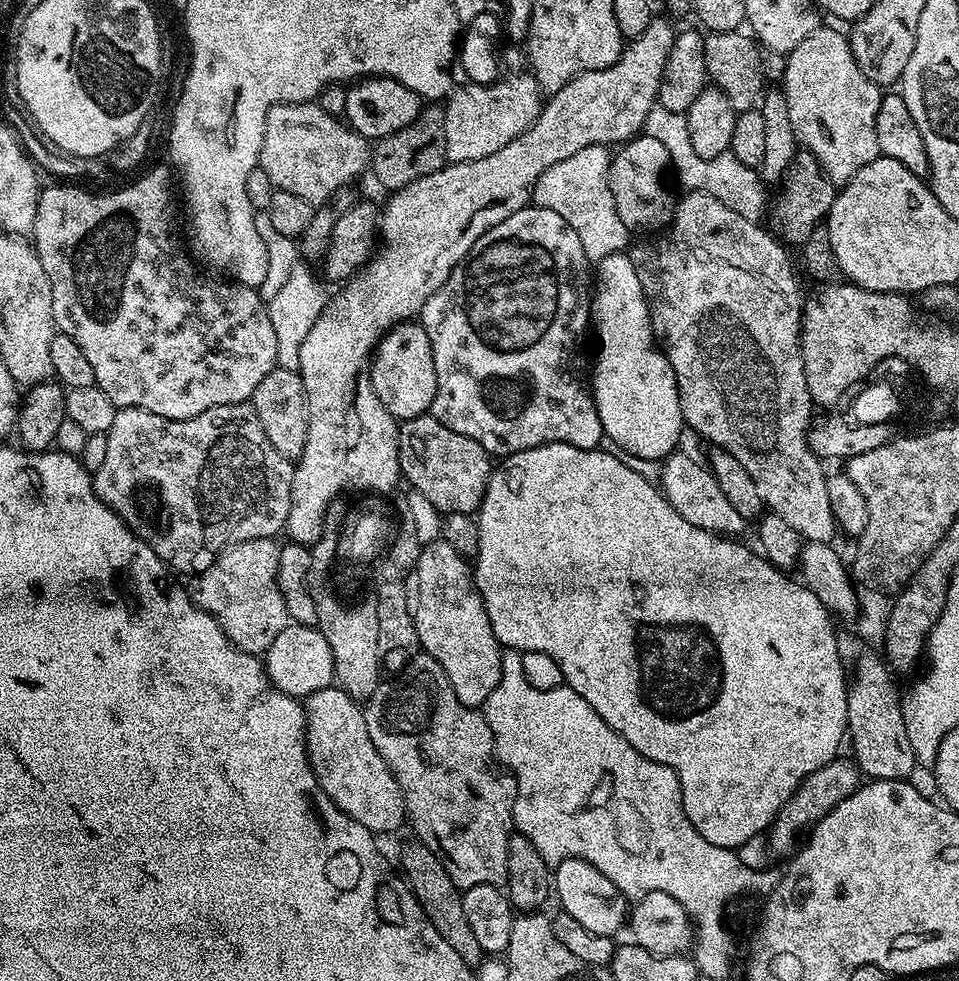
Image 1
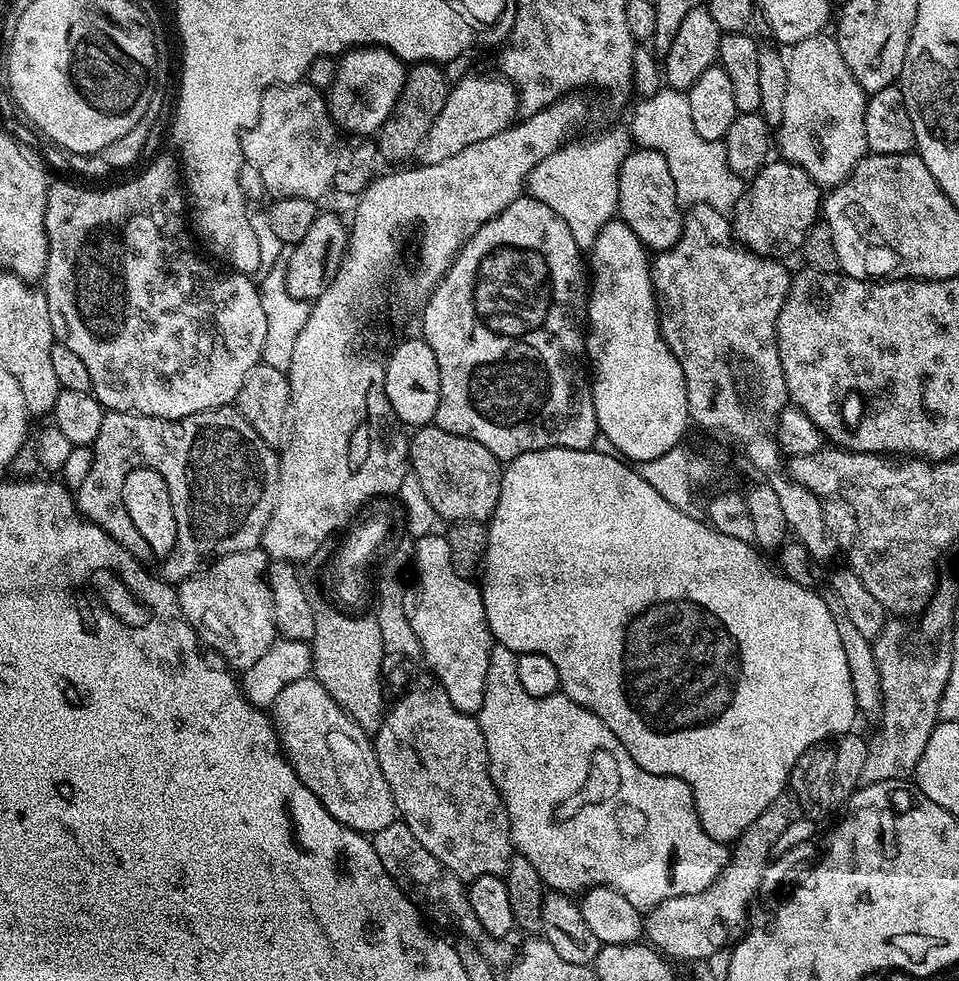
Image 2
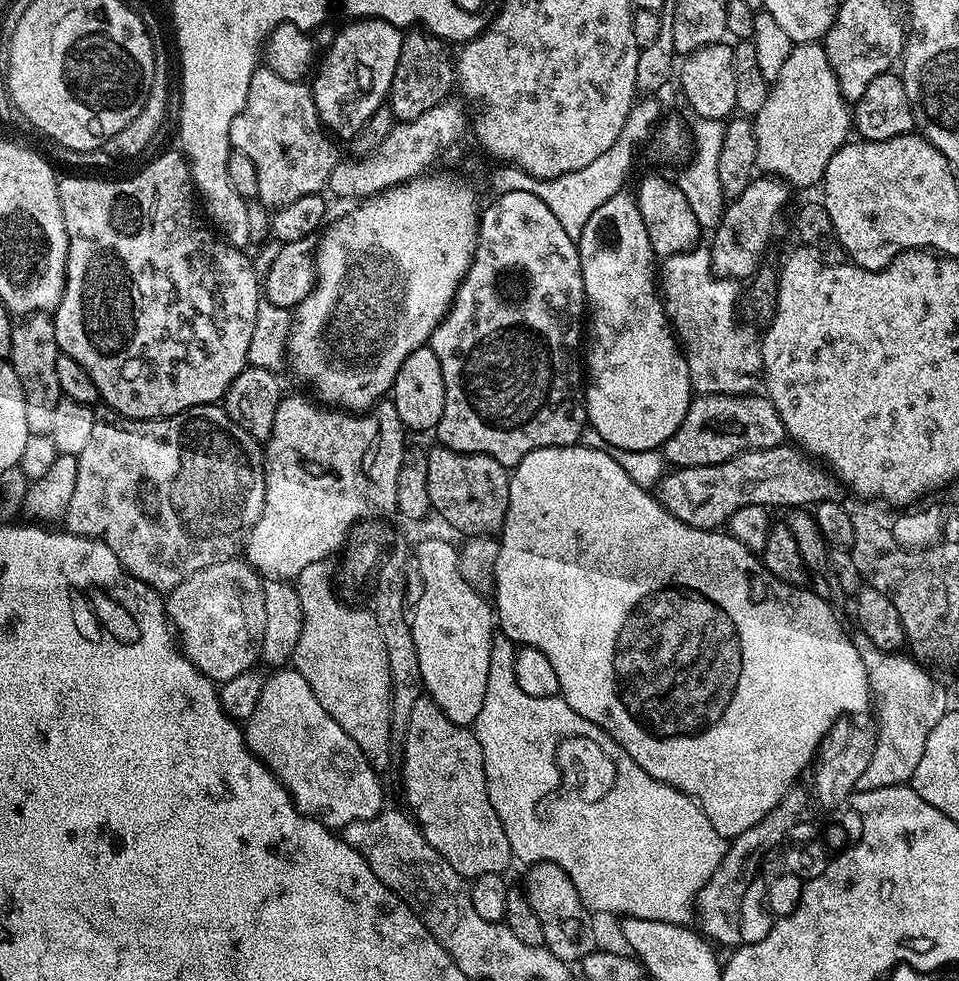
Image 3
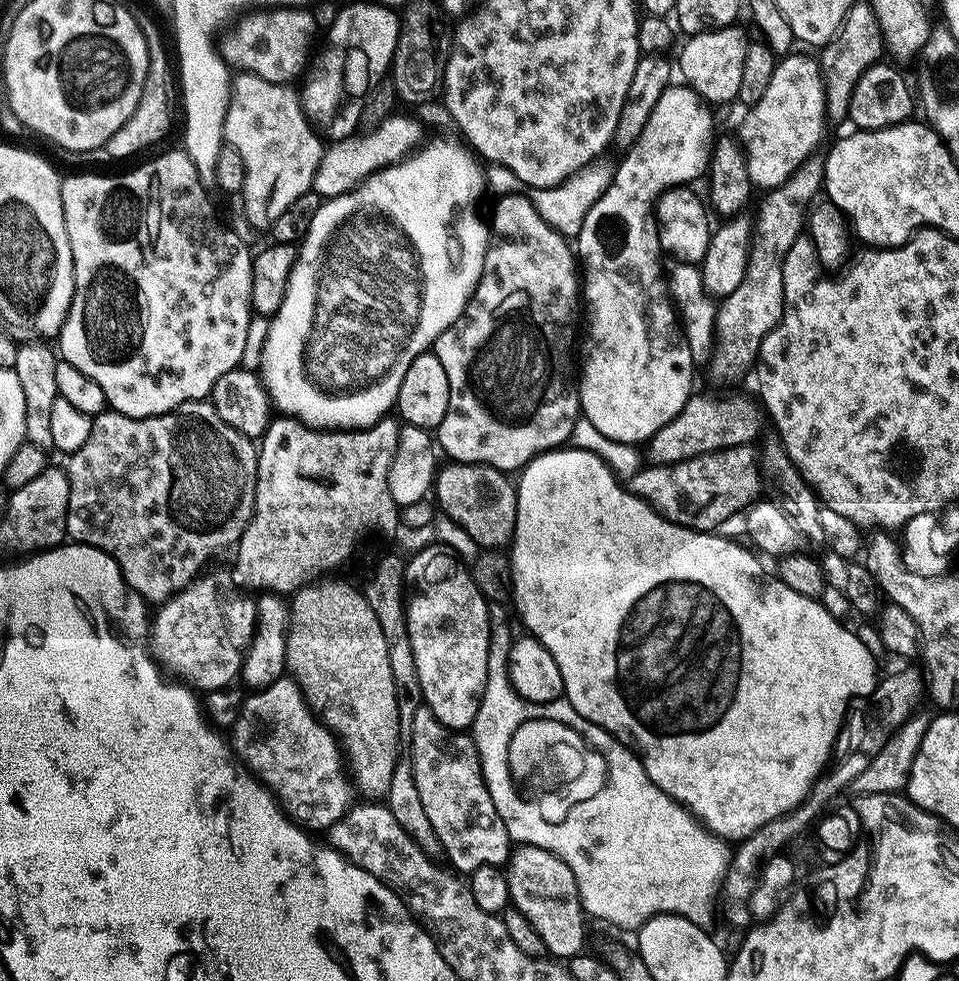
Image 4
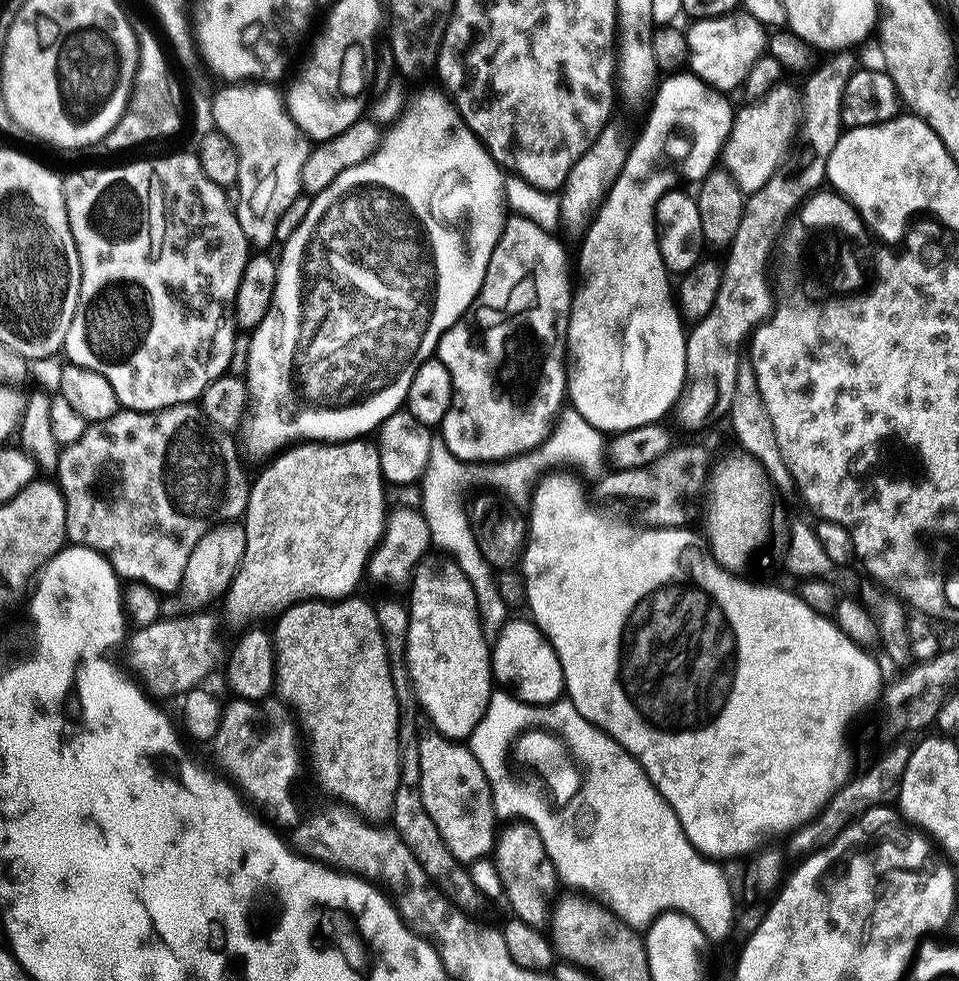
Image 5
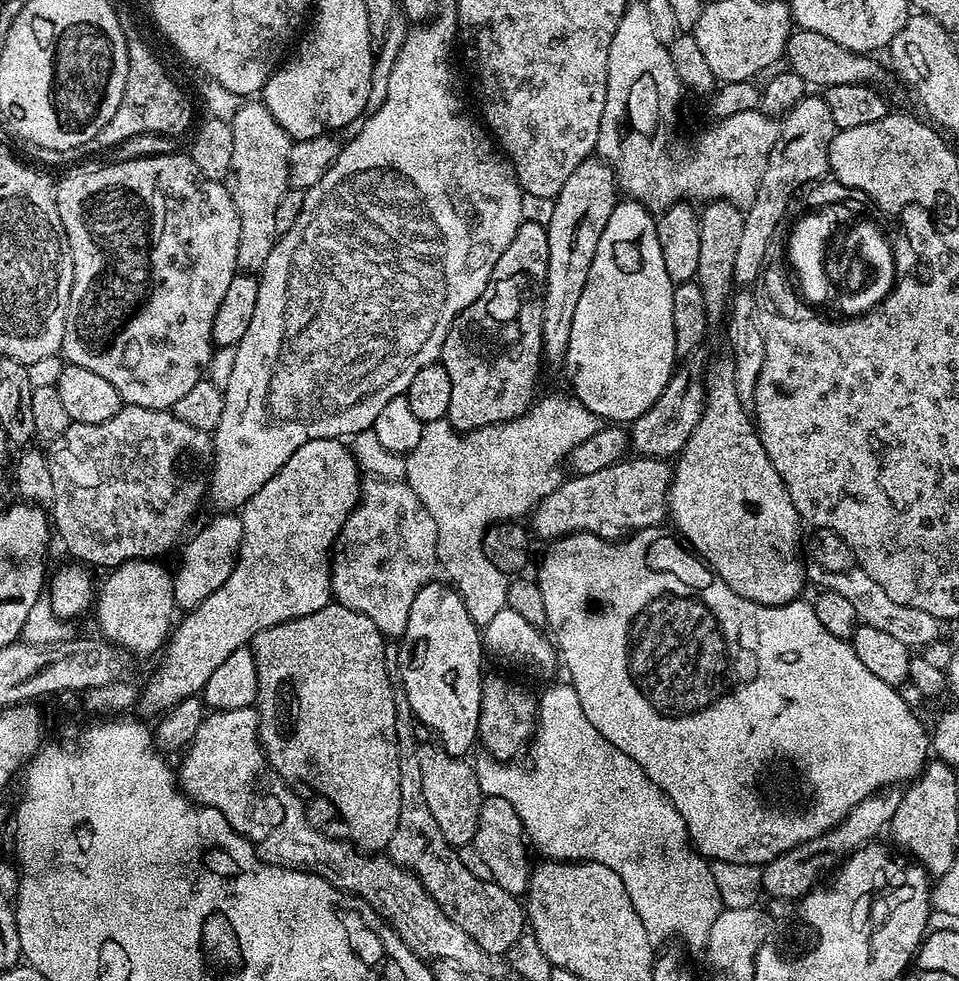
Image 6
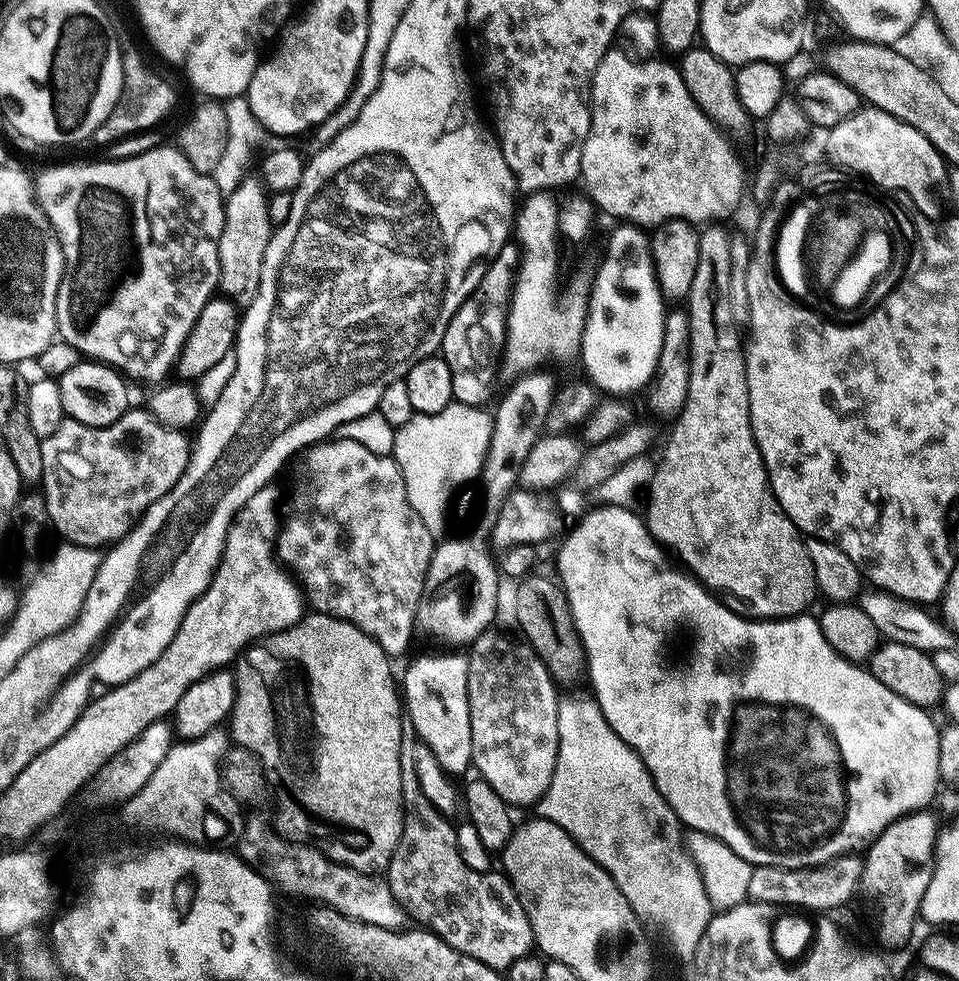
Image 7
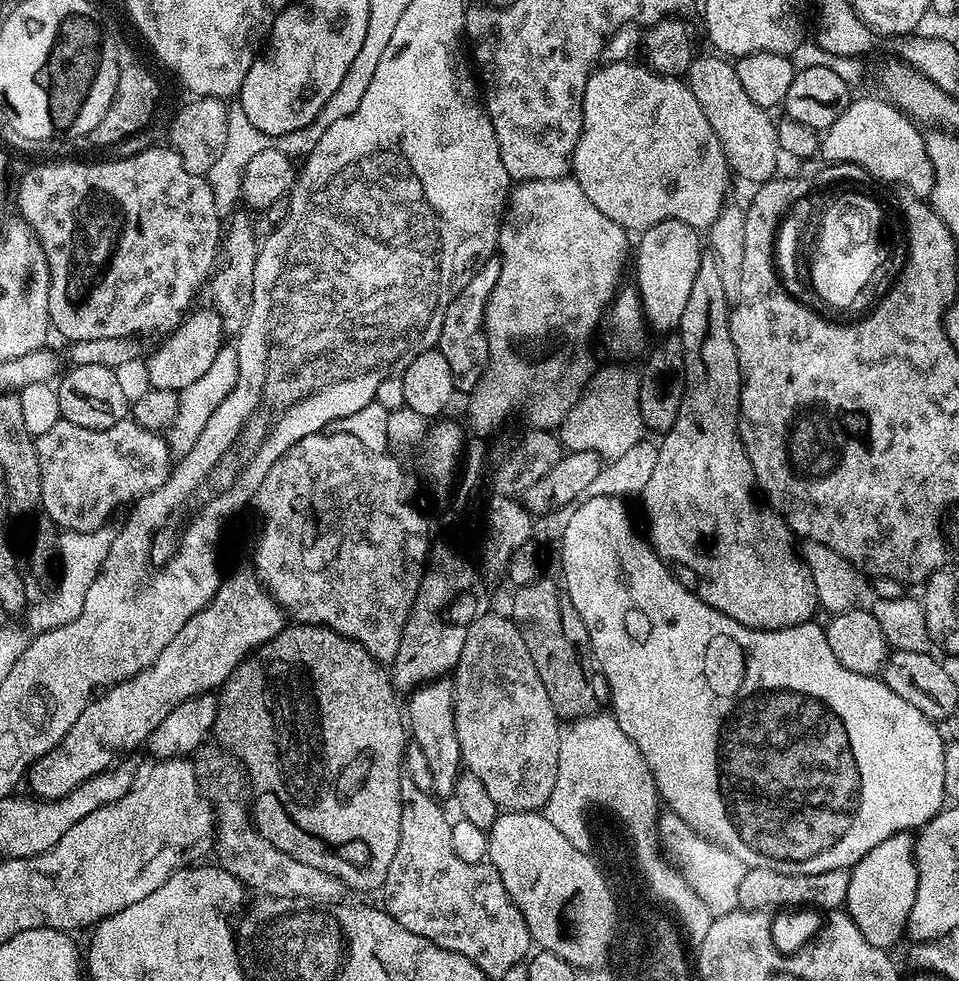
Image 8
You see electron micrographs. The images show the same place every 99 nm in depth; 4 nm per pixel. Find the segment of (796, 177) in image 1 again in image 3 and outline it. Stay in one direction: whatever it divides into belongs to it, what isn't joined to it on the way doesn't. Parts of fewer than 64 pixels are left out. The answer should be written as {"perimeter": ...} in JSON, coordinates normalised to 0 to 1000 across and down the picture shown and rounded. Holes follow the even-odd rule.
{"perimeter":[[[792,177],[784,182],[778,194],[774,194],[774,198],[762,201],[751,228],[741,238],[742,271],[748,281],[769,287],[776,287],[779,281],[780,284],[787,282],[790,274],[798,268],[797,252],[801,249],[801,240],[809,232],[809,219],[821,206],[822,195],[824,192],[819,185]]]}

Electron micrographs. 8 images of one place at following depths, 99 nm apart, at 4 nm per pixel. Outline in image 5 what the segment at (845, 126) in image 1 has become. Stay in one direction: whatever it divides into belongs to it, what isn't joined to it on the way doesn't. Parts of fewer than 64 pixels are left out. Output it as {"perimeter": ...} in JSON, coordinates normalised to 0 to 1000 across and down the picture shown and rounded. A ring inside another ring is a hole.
{"perimeter":[[[814,84],[795,101],[777,107],[763,119],[763,131],[753,156],[753,171],[762,177],[778,198],[783,198],[803,186],[803,177],[807,177],[809,170],[823,158],[834,129],[836,98],[822,84]]]}

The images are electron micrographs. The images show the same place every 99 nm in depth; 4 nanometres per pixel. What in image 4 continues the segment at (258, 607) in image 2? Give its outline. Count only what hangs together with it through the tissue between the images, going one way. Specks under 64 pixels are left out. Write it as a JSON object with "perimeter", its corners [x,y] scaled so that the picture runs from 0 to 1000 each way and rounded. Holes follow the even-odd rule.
{"perimeter":[[[241,582],[221,583],[210,586],[184,604],[178,612],[166,617],[167,624],[156,632],[156,668],[172,686],[180,685],[185,694],[191,695],[201,703],[216,707],[234,703],[243,692],[249,690],[250,678],[254,675],[254,666],[265,643],[267,630],[267,612],[258,612],[249,595],[242,590]]]}

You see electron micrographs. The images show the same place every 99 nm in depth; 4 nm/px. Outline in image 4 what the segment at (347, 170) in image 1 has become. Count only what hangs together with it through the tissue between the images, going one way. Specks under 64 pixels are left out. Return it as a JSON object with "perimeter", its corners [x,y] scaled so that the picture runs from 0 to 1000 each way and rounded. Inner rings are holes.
{"perimeter":[[[260,73],[243,76],[234,121],[234,141],[244,149],[244,153],[248,153],[248,157],[252,157],[252,165],[257,165],[257,186],[252,203],[254,220],[259,223],[260,230],[283,233],[284,227],[307,207],[307,202],[315,202],[315,198],[322,196],[327,177],[332,173],[332,165],[340,150],[339,144],[331,138],[321,119],[317,117],[312,93],[300,86],[277,84],[277,80],[269,80]]]}

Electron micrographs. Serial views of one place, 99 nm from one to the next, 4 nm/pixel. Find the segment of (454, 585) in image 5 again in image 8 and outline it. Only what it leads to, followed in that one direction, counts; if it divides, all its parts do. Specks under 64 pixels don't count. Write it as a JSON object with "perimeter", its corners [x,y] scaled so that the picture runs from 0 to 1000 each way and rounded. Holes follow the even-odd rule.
{"perimeter":[[[458,691],[449,696],[439,697],[423,714],[423,742],[429,753],[440,760],[440,769],[444,769],[444,777],[448,777],[448,797],[450,807],[456,812],[474,812],[475,797],[482,786],[482,765],[478,760],[478,744],[473,740],[473,707],[472,694]]]}

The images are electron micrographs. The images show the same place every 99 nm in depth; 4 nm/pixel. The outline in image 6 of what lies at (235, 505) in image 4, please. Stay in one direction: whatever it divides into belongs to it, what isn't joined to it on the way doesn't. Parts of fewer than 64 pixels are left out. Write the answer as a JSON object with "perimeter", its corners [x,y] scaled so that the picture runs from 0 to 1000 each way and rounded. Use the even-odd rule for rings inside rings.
{"perimeter":[[[135,412],[126,415],[125,420],[119,422],[119,426],[115,426],[111,430],[102,430],[101,432],[80,432],[76,430],[72,432],[70,438],[64,444],[56,446],[49,454],[48,464],[52,475],[52,483],[56,486],[56,504],[52,511],[52,530],[56,535],[57,545],[58,542],[63,545],[63,550],[67,554],[68,561],[79,570],[76,572],[82,573],[88,577],[97,575],[100,579],[116,581],[125,575],[130,575],[132,571],[171,569],[167,567],[173,566],[187,552],[188,545],[191,544],[192,537],[196,534],[195,524],[188,522],[188,502],[196,502],[199,497],[208,495],[209,484],[212,481],[214,484],[215,475],[220,474],[221,471],[221,446],[218,441],[206,438],[195,430],[190,430],[178,418],[149,416],[148,414]]]}

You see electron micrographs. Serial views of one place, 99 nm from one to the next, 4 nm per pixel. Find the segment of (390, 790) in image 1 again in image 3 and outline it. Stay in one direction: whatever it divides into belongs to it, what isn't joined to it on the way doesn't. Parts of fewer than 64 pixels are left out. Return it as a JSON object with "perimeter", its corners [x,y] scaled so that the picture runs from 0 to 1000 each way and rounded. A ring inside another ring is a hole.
{"perimeter":[[[292,679],[285,685],[288,686],[284,690],[281,688],[276,692],[275,702],[269,714],[269,720],[265,720],[265,728],[261,728],[261,732],[253,735],[252,738],[254,754],[259,757],[259,762],[296,798],[296,804],[303,811],[304,818],[312,828],[336,837],[341,844],[357,846],[362,840],[370,836],[385,836],[395,832],[403,824],[403,820],[400,820],[400,803],[396,800],[395,793],[392,792],[393,784],[385,779],[383,773],[377,769],[373,756],[369,756],[369,752],[365,752],[365,748],[361,748],[361,744],[357,744],[357,740],[352,740],[352,736],[348,736],[348,732],[344,732],[344,728],[340,728],[340,724],[336,724],[336,716],[332,716],[332,712],[327,712],[327,703],[323,703],[323,695],[319,695],[319,691],[315,691],[315,687],[311,687],[308,679]]]}

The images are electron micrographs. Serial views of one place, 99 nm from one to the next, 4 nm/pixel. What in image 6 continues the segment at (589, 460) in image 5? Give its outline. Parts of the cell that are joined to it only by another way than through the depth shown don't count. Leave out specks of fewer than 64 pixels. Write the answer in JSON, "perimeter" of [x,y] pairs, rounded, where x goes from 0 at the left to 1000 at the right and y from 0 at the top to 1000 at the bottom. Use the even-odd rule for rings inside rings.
{"perimeter":[[[576,400],[564,408],[562,405],[538,428],[496,436],[492,440],[477,440],[465,426],[443,432],[440,446],[436,446],[436,455],[424,462],[421,470],[421,489],[432,499],[432,504],[436,504],[440,516],[448,524],[448,528],[453,528],[453,536],[457,540],[456,576],[461,583],[463,579],[470,598],[480,604],[490,630],[502,642],[515,631],[519,622],[528,619],[532,594],[527,583],[519,581],[519,577],[515,577],[515,573],[507,569],[507,539],[518,532],[529,531],[530,518],[554,519],[563,507],[574,504],[588,492],[590,485],[589,482],[584,482],[584,468],[587,465],[589,468],[599,459],[599,455],[603,455],[603,451],[611,451],[611,446],[615,446],[615,442],[619,442],[628,434],[626,425],[619,423],[604,406],[588,400]]]}

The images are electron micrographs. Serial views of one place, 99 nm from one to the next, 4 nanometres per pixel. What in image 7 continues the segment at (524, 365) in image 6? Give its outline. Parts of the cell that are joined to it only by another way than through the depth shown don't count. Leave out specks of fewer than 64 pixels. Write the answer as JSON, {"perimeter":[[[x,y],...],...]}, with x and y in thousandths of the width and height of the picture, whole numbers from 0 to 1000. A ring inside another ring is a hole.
{"perimeter":[[[541,248],[526,249],[521,258],[508,266],[505,281],[498,292],[486,304],[486,308],[482,308],[465,332],[459,359],[465,373],[469,373],[471,407],[477,412],[498,416],[508,413],[508,408],[513,404],[513,359],[509,354],[520,356],[527,346],[530,314],[534,309],[534,294],[538,291],[538,281],[542,276],[543,260]]]}

